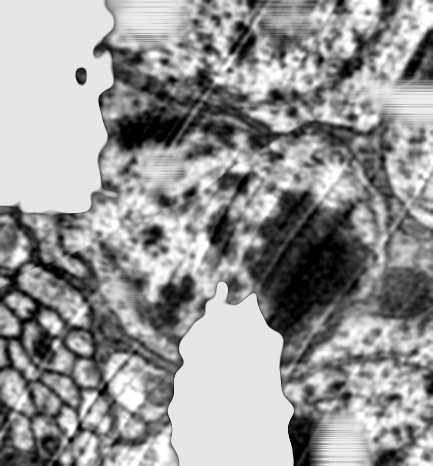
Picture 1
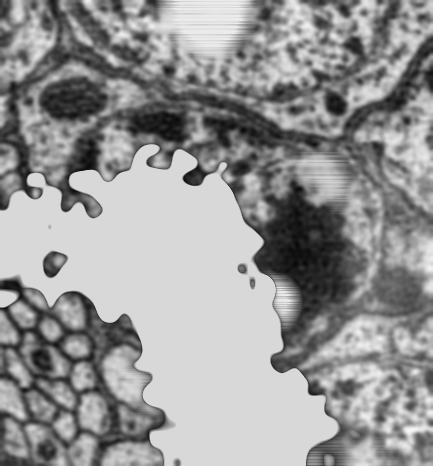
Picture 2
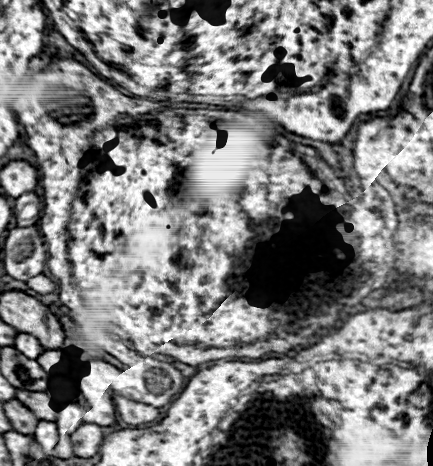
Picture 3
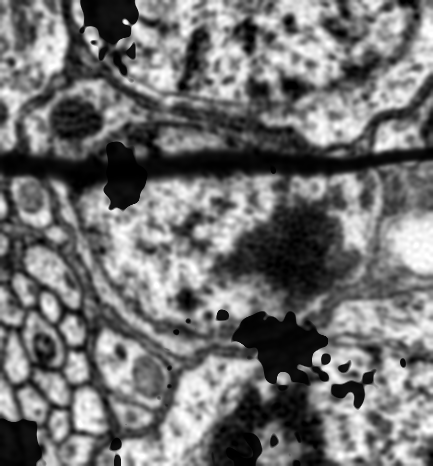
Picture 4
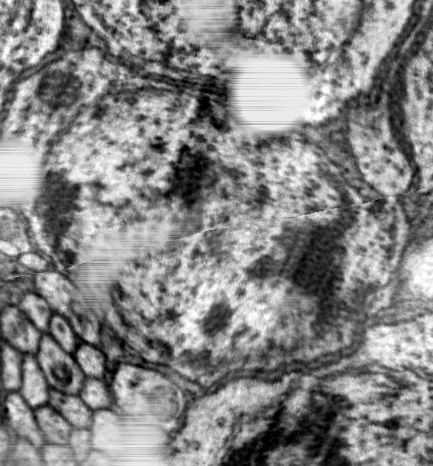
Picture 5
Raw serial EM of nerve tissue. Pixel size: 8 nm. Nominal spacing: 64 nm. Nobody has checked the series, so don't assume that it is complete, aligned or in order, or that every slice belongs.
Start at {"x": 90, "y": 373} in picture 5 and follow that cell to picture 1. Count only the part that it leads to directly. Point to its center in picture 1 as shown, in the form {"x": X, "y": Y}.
{"x": 80, "y": 342}

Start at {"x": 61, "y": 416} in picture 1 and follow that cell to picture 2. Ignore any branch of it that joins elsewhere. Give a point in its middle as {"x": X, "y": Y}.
{"x": 65, "y": 425}

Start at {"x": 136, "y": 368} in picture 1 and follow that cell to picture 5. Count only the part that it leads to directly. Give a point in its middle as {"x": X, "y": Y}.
{"x": 133, "y": 388}

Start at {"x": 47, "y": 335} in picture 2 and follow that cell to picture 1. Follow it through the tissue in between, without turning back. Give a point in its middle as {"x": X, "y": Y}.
{"x": 52, "y": 323}

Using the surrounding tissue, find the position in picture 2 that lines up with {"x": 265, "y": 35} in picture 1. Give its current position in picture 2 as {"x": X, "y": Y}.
{"x": 267, "y": 28}

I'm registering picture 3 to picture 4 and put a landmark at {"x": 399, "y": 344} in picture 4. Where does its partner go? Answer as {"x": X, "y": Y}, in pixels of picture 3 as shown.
{"x": 405, "y": 369}

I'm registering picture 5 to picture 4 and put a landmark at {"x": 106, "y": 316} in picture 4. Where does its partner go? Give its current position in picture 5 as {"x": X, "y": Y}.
{"x": 125, "y": 351}

